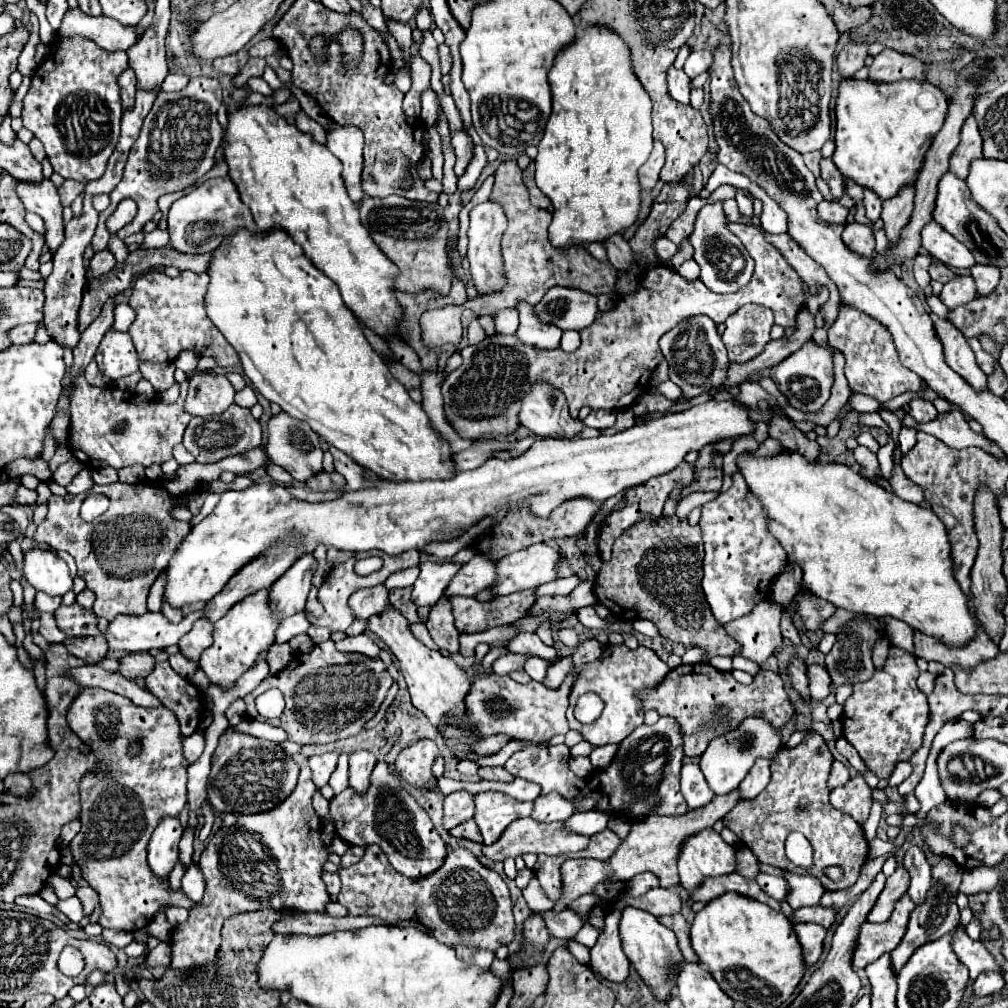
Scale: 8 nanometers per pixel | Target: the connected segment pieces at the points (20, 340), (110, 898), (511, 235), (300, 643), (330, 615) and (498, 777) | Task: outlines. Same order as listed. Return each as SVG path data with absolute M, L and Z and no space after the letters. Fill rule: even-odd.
M26 323L26 325L18 325L16 329L10 329L10 339L18 345L26 345L26 343L32 343L34 339L34 333L36 329L40 327L40 323Z
M84 687L82 693L72 701L68 709L68 725L70 729L88 745L92 751L102 749L104 757L100 759L98 773L88 773L82 779L80 793L82 793L82 829L70 843L74 861L78 863L82 877L100 897L100 917L98 925L104 929L118 929L118 931L140 931L144 929L154 913L160 907L184 907L192 909L196 903L184 895L182 889L172 891L168 881L158 881L148 867L148 839L150 833L156 829L162 817L178 815L186 805L186 769L188 761L182 755L182 741L180 741L180 725L174 713L166 707L138 707L130 699L98 689L98 687ZM138 742L140 754L128 757L128 745Z
M516 161L502 163L494 173L494 191L490 199L498 201L508 217L508 229L502 237L502 257L504 257L506 275L510 283L502 293L482 297L482 305L492 309L506 309L506 307L514 307L518 299L536 305L546 295L546 291L556 285L580 289L596 297L600 293L614 293L618 273L610 265L610 261L596 261L584 247L578 245L572 249L556 249L550 245L548 225L552 221L552 215L530 203L528 189L522 183L520 173L522 171L518 169Z
M298 635L298 637L294 637L290 641L290 647L294 651L298 651L298 653L310 653L310 649L314 647L314 643L312 643L312 639L308 635Z
M410 549L410 551L406 551L406 553L400 553L398 557L388 557L388 555L382 553L382 551L378 551L378 553L376 553L376 551L372 551L372 553L356 553L356 555L350 557L348 561L340 563L338 567L334 567L334 569L328 573L328 577L324 579L324 583L320 585L320 589L318 589L318 601L322 603L324 613L322 613L320 617L314 617L312 613L306 611L306 619L308 619L312 625L320 625L320 627L326 627L326 629L330 629L330 631L346 631L346 627L356 619L354 613L352 613L352 609L350 609L350 605L348 605L348 599L350 599L350 595L352 595L354 591L380 585L380 583L384 583L394 571L400 571L400 569L406 569L406 567L414 567L414 565L418 565L418 563L420 563L420 551L414 551L414 549ZM368 555L378 555L378 557L382 557L382 559L384 559L384 565L382 565L380 571L376 571L376 573L372 573L372 575L368 575L368 577L360 577L360 575L354 573L352 567L354 567L354 563L356 563L358 559L368 557Z
M480 767L478 777L480 779L490 779L490 781L504 781L504 783L514 781L514 777L504 767Z

